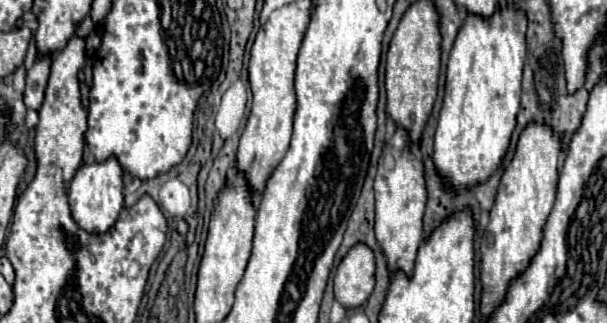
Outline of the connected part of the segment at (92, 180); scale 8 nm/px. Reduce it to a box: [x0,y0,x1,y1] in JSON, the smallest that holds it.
[68,158,124,234]

